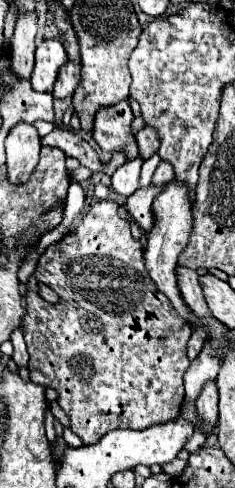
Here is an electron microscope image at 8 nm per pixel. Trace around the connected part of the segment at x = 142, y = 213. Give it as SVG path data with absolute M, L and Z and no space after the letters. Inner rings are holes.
M148 185L148 187L142 187L140 191L136 191L132 197L128 197L126 209L136 219L136 223L144 229L146 235L152 231L152 225L154 225L154 215L152 215L154 197L160 195L162 189L164 189L164 185Z

